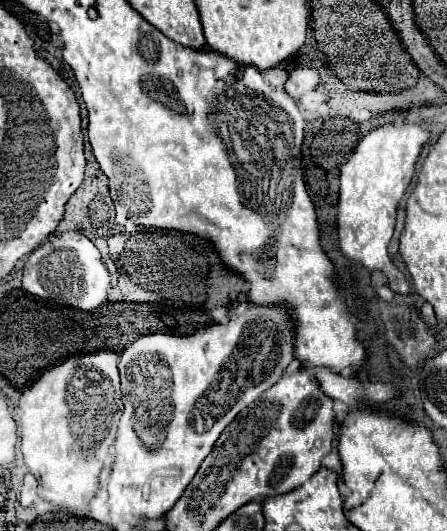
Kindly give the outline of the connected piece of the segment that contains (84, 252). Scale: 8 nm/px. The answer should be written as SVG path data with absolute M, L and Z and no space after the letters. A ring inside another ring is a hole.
M65 232L59 234L57 238L47 240L43 246L31 252L27 264L23 266L22 288L27 294L37 296L41 300L91 312L107 302L107 292L111 288L111 274L99 250L87 236L83 236L81 232ZM33 288L37 294L31 292Z

